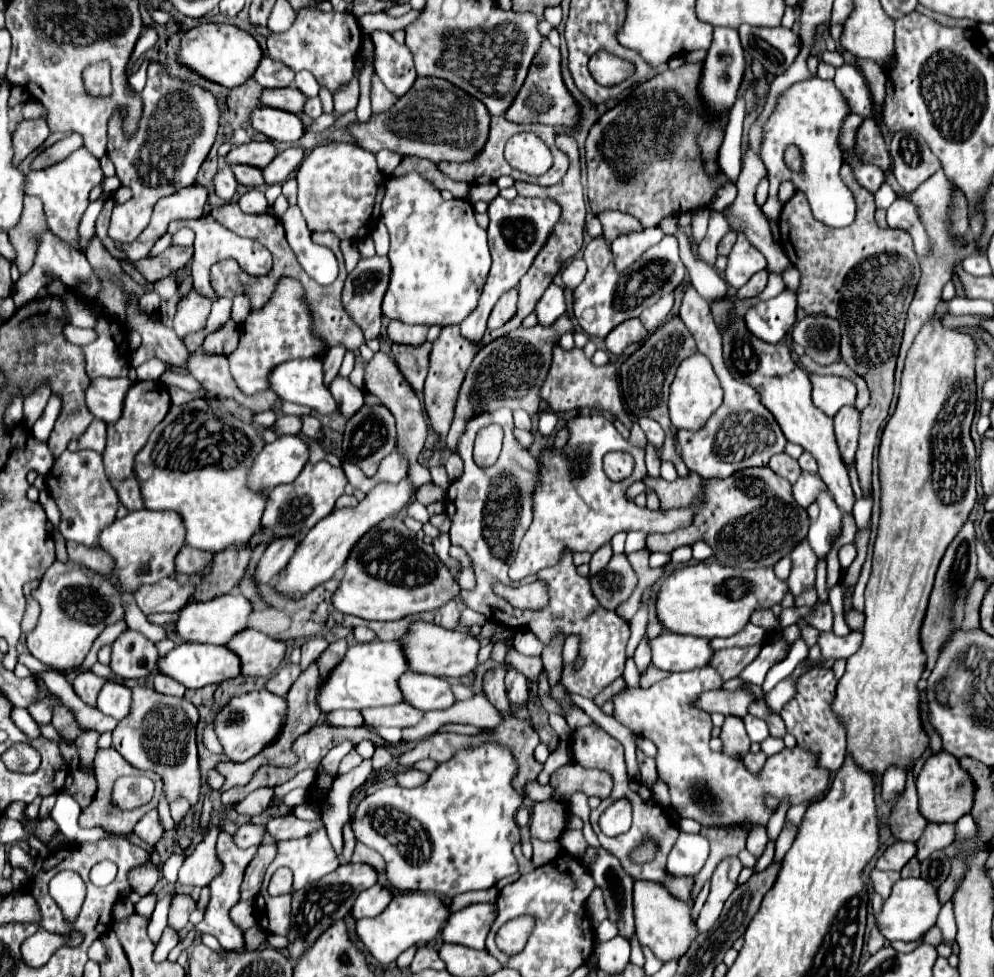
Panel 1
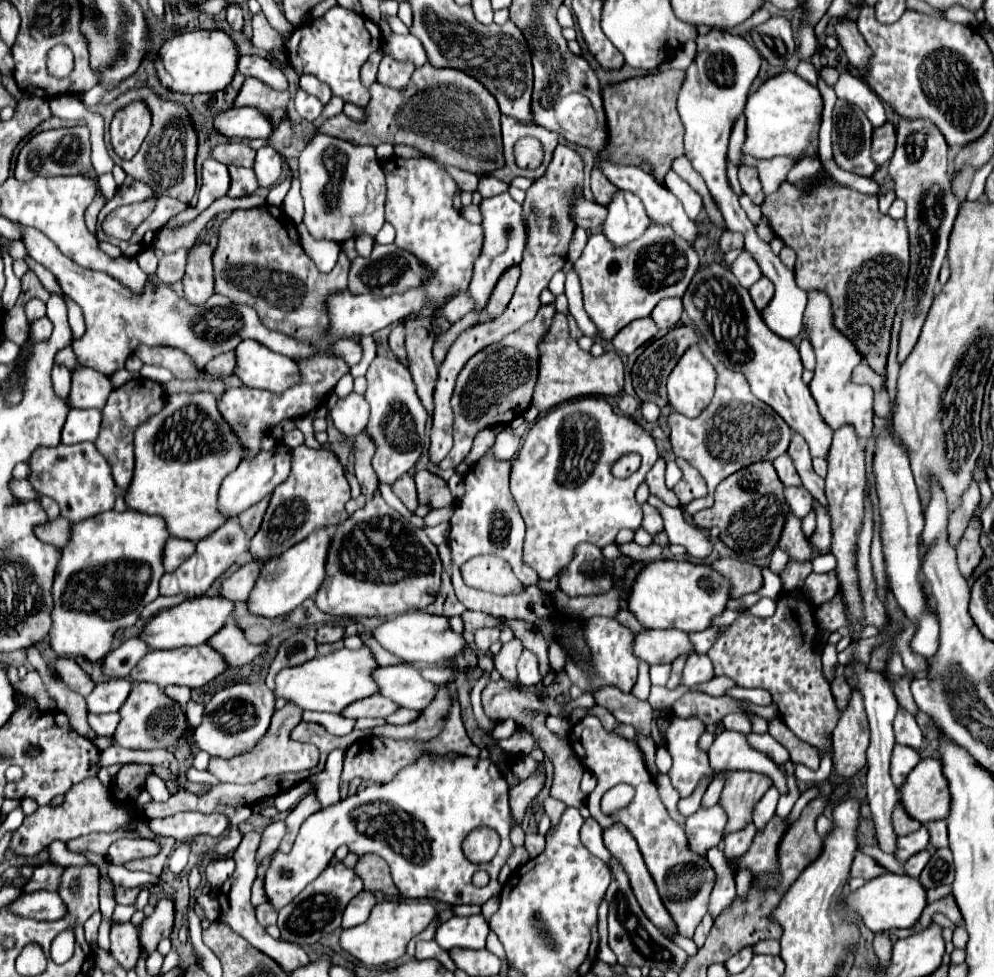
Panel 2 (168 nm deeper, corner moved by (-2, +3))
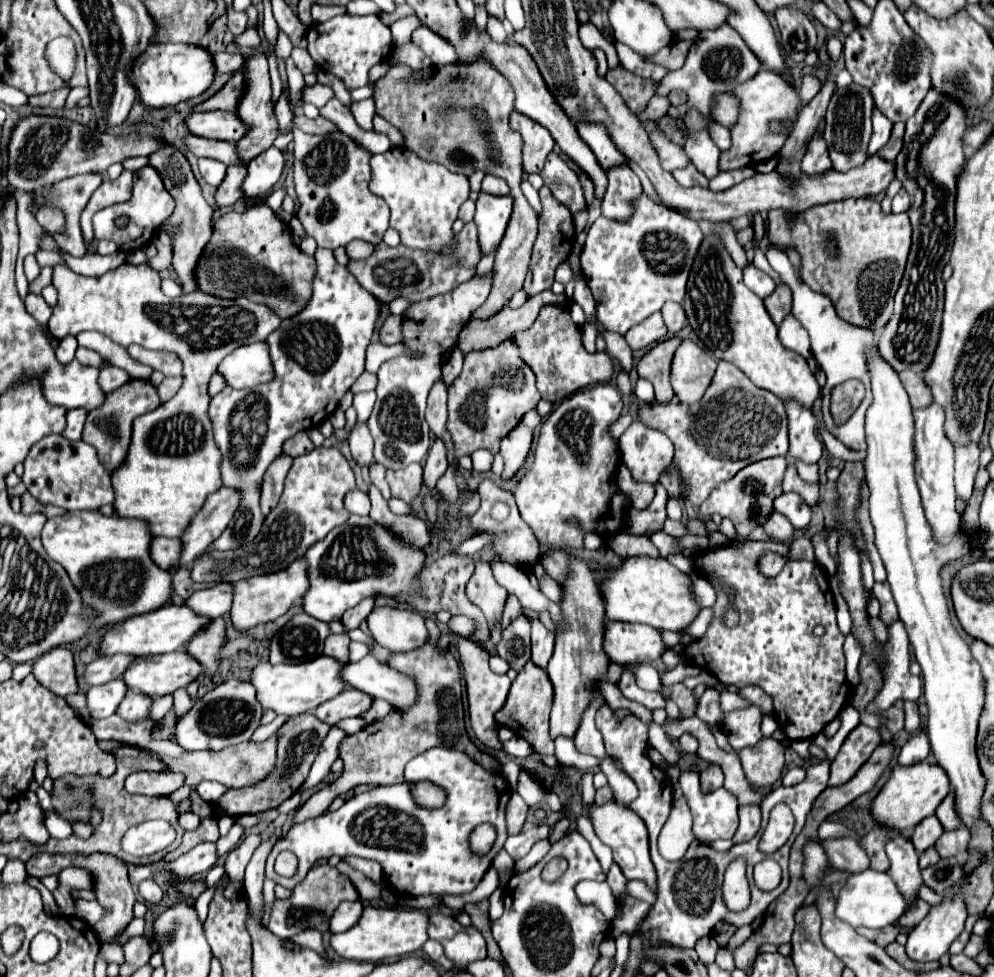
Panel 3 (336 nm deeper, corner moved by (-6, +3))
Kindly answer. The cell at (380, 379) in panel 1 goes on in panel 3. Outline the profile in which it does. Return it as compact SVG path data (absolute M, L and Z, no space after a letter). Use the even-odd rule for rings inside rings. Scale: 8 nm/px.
M258 203L244 213L228 211L214 223L214 233L196 265L198 289L222 299L246 297L254 303L272 307L282 319L300 313L312 295L312 277L316 273L314 257L304 255L292 243L290 227L276 213Z

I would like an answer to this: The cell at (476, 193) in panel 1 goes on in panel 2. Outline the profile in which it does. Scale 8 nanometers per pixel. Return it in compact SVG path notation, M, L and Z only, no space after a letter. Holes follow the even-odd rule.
M480 177L480 183L478 183L478 189L476 189L484 199L488 197L494 197L494 195L500 195L504 191L508 191L508 183L504 181L498 181L494 177Z

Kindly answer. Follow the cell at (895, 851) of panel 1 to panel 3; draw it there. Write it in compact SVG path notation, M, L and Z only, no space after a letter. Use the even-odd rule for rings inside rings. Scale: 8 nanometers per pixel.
M930 815L928 819L924 819L912 833L912 845L916 847L918 853L926 851L928 847L932 847L938 837L944 833L944 827L940 827L936 815Z

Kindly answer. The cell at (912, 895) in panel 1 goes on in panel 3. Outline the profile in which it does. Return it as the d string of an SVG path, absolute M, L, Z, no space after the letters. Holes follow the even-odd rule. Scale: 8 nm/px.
M874 869L850 875L836 899L836 917L852 925L854 929L856 927L880 929L880 927L892 925L904 911L906 911L906 901L898 893L890 875L882 871L874 871Z

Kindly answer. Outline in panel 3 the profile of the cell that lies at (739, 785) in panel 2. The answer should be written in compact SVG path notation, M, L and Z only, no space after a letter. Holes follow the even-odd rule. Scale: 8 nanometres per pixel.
M762 737L756 747L738 751L746 779L756 787L770 787L784 767L784 747L774 737Z

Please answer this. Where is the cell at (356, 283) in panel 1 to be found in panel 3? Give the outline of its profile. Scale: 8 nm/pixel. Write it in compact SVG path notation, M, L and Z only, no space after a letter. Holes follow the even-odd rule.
M466 223L460 233L454 235L456 247L452 251L420 251L410 247L388 247L386 243L378 243L374 253L362 261L350 261L348 271L356 277L356 281L372 293L382 303L390 303L396 297L406 297L412 301L424 301L434 295L448 293L456 289L460 283L468 281L476 273L476 265L480 261L480 245L474 223Z

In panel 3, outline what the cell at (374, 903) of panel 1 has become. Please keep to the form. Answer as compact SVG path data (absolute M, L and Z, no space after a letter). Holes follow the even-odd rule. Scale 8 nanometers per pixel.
M360 901L340 903L340 907L336 909L336 913L330 919L330 933L348 931L352 925L356 925L360 915L362 915L362 903Z

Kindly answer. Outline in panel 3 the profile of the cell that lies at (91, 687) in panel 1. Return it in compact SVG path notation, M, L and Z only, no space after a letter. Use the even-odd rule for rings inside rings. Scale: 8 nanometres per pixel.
M56 647L32 663L32 675L52 693L66 697L78 691L72 651Z

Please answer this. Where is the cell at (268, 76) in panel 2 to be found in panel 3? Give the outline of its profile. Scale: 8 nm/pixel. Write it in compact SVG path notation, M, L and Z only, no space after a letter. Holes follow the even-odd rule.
M218 51L212 55L212 63L216 67L216 73L234 73L244 67L244 55L242 53L228 53L228 51Z

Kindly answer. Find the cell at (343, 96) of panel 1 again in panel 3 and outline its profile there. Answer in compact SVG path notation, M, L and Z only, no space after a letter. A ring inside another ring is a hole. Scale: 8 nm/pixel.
M364 99L364 101L356 101L352 105L352 115L356 119L356 123L362 129L372 129L372 117L374 117L374 101L372 99Z

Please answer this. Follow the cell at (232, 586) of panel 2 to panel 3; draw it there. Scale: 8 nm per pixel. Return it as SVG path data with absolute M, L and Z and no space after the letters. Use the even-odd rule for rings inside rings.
M218 583L214 587L196 591L186 599L186 605L192 607L196 615L204 615L210 619L222 617L230 611L230 605L232 605L232 585Z

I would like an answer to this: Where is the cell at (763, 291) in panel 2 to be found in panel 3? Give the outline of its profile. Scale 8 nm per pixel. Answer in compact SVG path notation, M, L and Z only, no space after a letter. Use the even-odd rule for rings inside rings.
M788 285L776 287L776 291L764 299L766 309L774 323L782 323L784 317L792 313L792 291L788 291Z

